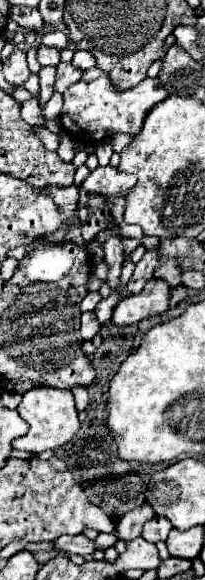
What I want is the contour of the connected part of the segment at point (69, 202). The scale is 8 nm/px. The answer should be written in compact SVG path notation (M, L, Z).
M51 186L51 188L43 188L41 192L49 194L57 208L61 210L61 214L65 214L65 218L69 218L75 210L75 204L77 204L77 186L67 186L67 188L61 188L61 186Z

